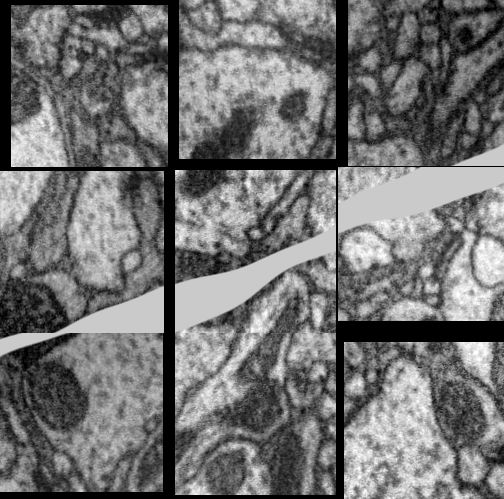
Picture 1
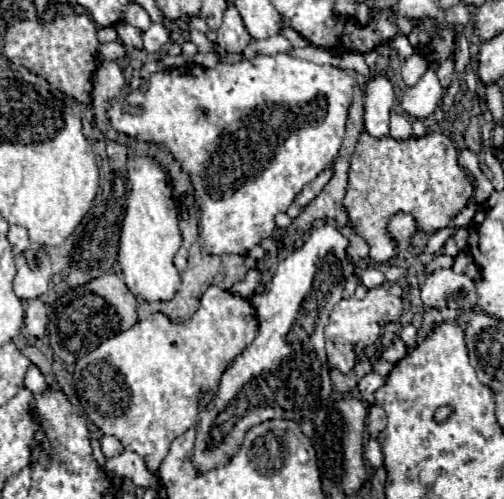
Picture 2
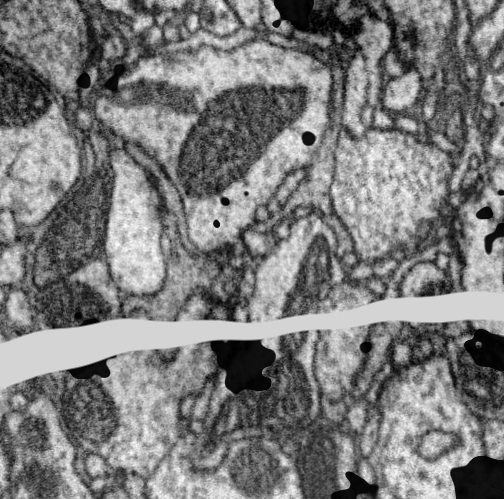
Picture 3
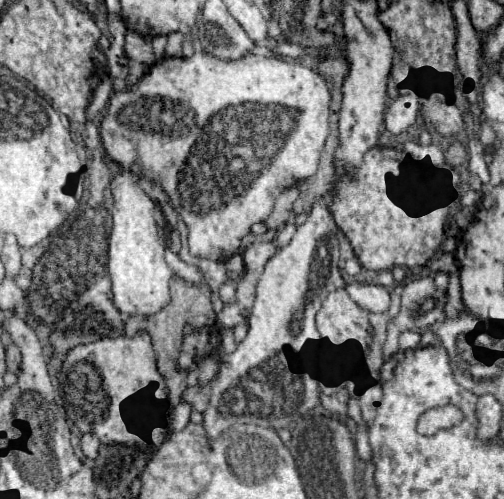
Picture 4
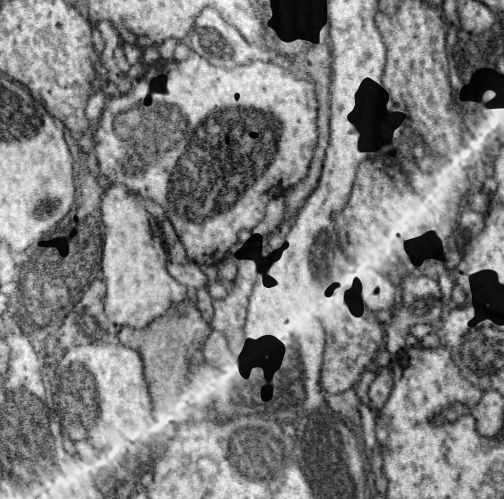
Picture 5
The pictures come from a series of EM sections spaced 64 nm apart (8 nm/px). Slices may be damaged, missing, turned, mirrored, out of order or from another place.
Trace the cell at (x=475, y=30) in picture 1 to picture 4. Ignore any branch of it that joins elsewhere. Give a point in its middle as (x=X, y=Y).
(x=486, y=14)

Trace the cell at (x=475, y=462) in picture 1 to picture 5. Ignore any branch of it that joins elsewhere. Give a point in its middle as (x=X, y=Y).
(x=489, y=413)

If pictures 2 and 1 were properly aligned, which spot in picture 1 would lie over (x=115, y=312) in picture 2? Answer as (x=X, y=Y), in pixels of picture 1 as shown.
(x=64, y=311)

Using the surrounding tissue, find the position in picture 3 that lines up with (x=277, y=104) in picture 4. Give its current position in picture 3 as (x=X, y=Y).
(x=275, y=88)

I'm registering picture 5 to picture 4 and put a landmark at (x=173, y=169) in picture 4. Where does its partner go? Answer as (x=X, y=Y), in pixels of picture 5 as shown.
(x=167, y=174)

